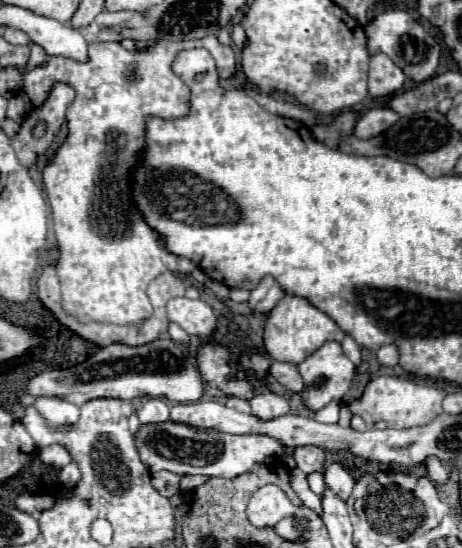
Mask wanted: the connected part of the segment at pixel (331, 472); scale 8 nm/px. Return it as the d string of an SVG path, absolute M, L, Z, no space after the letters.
M332 462L326 470L324 470L324 480L326 484L342 498L346 500L352 492L352 486L354 486L354 478L350 474L348 468L344 468L340 462Z

